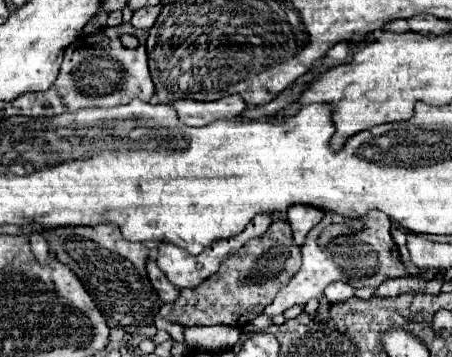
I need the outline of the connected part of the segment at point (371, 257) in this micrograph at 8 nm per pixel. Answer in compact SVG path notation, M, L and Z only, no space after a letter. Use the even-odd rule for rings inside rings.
M369 212L369 216L363 216L363 218L343 218L343 216L337 216L337 214L325 214L325 218L307 234L307 238L301 246L301 252L303 252L301 270L291 278L291 282L285 288L281 288L277 292L273 304L269 304L265 308L265 314L277 316L277 314L283 314L287 308L291 308L295 304L307 304L313 298L321 298L323 290L335 280L347 282L355 288L365 288L365 286L377 288L381 282L385 282L389 278L407 276L407 270L405 270L405 266L401 262L401 256L399 256L399 248L393 242L393 238L389 234L389 228L391 228L391 222L383 212ZM333 222L355 226L357 232L351 234L351 236L335 238L327 246L327 250L323 250L323 248L317 246L317 238L319 238L321 230L325 226L333 224Z

